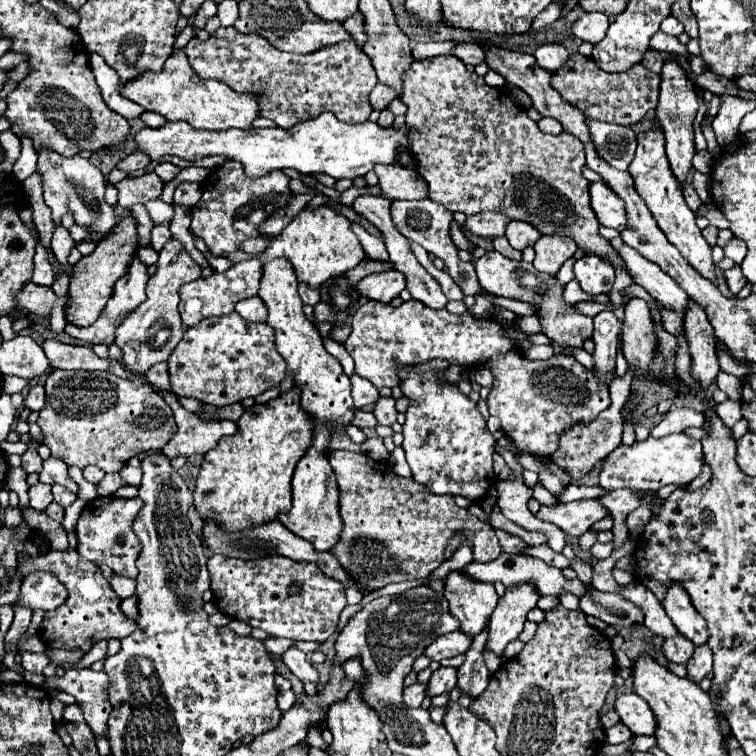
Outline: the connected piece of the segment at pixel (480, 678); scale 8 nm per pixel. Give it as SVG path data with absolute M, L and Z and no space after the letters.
M486 625L483 631L473 638L472 646L466 654L466 662L458 668L458 688L462 690L462 694L468 694L472 698L478 698L490 680L490 672L482 660L482 650L487 637L488 626Z

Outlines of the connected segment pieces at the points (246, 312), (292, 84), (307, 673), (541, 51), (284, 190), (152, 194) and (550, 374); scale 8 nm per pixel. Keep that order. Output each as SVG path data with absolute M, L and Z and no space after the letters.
M252 296L248 300L240 300L234 310L248 322L266 322L266 316L268 316L268 310L258 296Z
M218 28L206 42L192 38L184 50L200 78L220 80L236 92L258 96L260 116L270 118L280 128L292 128L296 122L316 118L324 110L350 124L366 122L372 112L368 96L378 78L368 56L354 40L302 56L282 52L262 36L242 34L236 28Z
M288 648L284 654L282 654L282 660L284 664L288 666L288 670L298 676L302 682L312 682L312 684L318 684L318 672L316 668L306 660L306 654L300 652L298 648Z
M546 42L546 44L542 44L542 46L536 48L534 56L536 56L538 64L540 64L544 70L556 72L556 70L568 60L570 54L568 54L568 50L566 50L562 44L558 44L558 42L554 42L554 44Z
M228 160L222 168L212 170L204 180L204 194L192 212L192 230L198 230L198 236L206 242L214 256L222 256L224 252L238 250L240 242L246 238L256 238L256 228L262 224L272 212L282 208L290 198L290 178L284 172L270 172L260 180L248 180L244 176L244 168L240 164Z
M154 172L136 178L128 176L114 186L118 190L118 202L124 208L130 208L132 204L146 204L148 200L162 196L162 182Z
M418 300L390 306L382 302L364 302L352 316L352 334L346 350L354 358L354 372L370 380L376 388L398 384L396 368L400 364L422 364L434 358L446 358L458 366L484 366L494 374L490 392L490 414L498 416L502 430L526 452L542 452L550 456L558 450L560 434L574 424L588 424L610 406L608 388L600 388L592 372L588 372L572 356L556 354L548 360L530 362L514 348L516 344L502 334L496 318L476 320L470 312L454 316L448 310L426 308Z

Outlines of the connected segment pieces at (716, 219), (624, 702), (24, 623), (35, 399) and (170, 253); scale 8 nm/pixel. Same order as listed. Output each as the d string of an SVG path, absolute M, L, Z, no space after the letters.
M702 204L697 210L696 215L705 216L710 221L711 225L719 229L730 229L730 222L723 213L715 207L708 208L707 204Z
M620 694L616 700L616 712L622 718L622 724L630 728L632 734L654 736L656 732L656 718L648 708L648 702L636 694Z
M14 604L12 608L14 608L14 622L12 622L12 628L6 634L6 648L8 650L16 650L16 642L28 630L30 618L32 618L32 610L30 608L24 608L20 604Z
M36 384L36 386L30 386L30 392L24 400L24 406L30 408L30 410L36 410L40 412L44 408L44 402L46 402L46 396L44 396L44 386Z
M170 238L164 248L160 250L158 270L150 276L146 284L146 300L132 312L116 330L114 344L122 350L122 362L134 374L144 374L158 362L166 362L176 344L184 336L184 324L178 314L178 288L200 278L202 268L190 258L184 244L176 238Z

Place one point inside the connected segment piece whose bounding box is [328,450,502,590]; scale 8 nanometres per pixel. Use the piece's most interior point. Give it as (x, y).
(392, 530)

